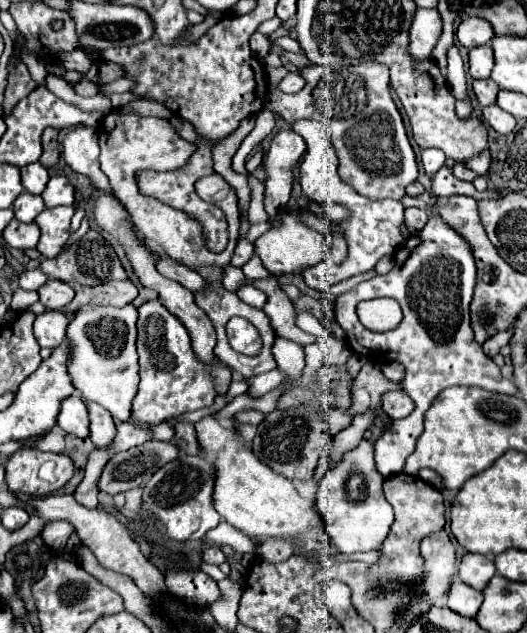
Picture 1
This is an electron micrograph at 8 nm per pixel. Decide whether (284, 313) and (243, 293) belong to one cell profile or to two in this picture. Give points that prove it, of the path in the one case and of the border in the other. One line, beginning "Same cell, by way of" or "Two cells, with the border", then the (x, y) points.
Two cells, with the border (252, 283), (254, 285), (254, 288), (261, 290), (266, 295), (267, 300), (262, 309)

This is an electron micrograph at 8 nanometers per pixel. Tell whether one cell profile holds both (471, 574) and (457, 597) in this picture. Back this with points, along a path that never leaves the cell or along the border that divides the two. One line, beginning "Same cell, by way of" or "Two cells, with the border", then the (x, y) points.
Two cells, with the border (457, 578), (460, 579), (462, 582), (468, 584), (468, 586), (471, 586), (472, 588), (475, 588), (479, 591), (483, 591)

